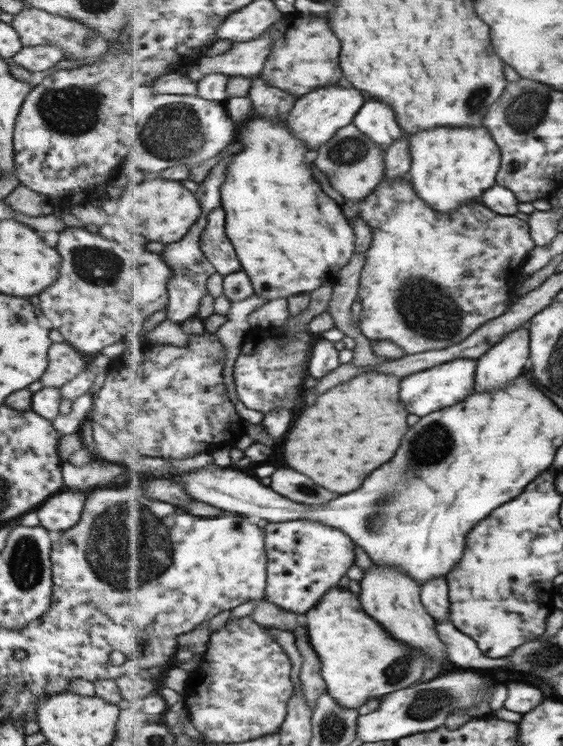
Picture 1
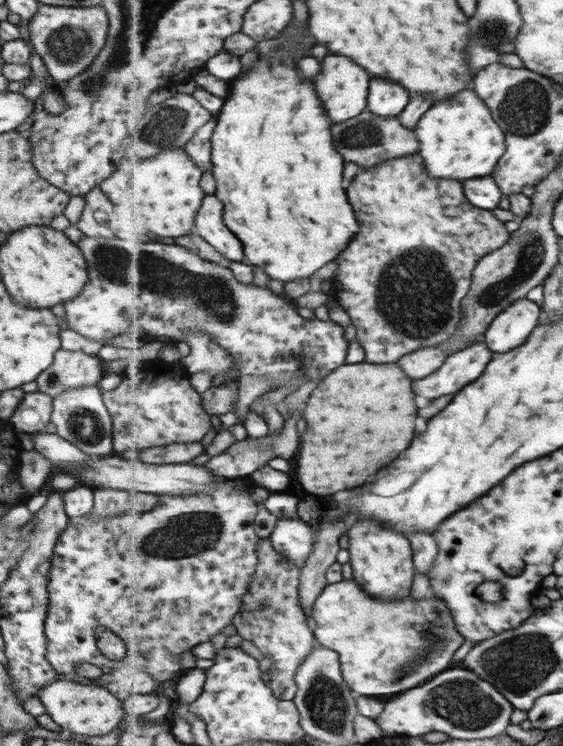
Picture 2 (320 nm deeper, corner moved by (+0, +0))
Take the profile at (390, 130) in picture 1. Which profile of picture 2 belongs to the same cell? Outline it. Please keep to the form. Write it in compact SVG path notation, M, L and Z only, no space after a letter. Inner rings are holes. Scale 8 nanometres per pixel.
M375 78L371 82L367 110L384 117L399 117L409 104L409 90L385 78Z

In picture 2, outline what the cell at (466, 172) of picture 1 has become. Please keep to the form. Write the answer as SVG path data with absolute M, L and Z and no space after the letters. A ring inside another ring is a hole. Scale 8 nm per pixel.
M463 90L445 102L437 102L418 122L415 134L421 144L418 153L425 158L429 174L463 182L493 174L508 146L505 131L493 120L491 110L473 90Z

